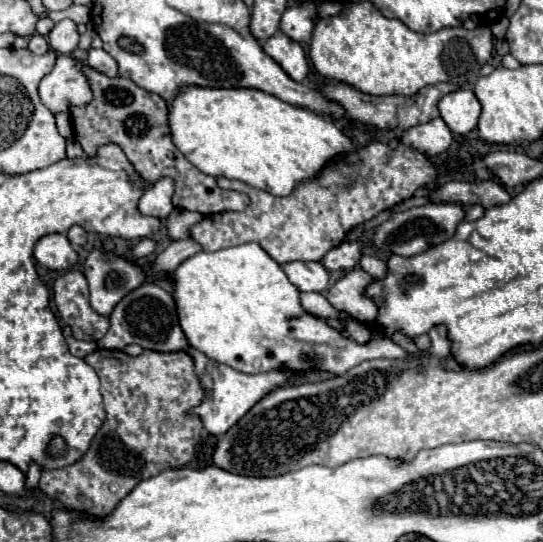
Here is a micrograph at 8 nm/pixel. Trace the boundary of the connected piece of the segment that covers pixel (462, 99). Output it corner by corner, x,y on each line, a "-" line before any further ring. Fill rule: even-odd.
458,88
438,102
440,118
456,134
468,134
476,128
482,106
470,88

